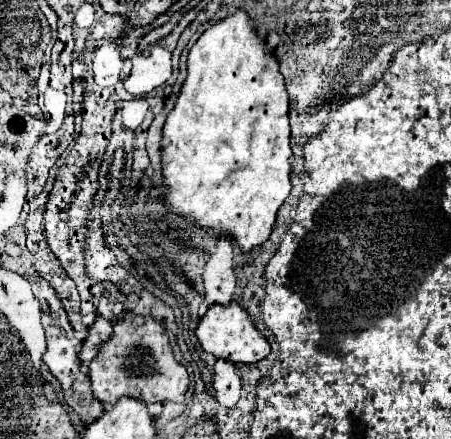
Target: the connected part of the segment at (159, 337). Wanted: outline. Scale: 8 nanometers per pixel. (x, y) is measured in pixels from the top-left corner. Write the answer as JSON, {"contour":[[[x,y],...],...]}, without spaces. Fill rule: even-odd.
{"contour":[[[124,310],[114,318],[114,332],[110,340],[98,348],[96,358],[90,362],[88,376],[94,396],[108,404],[114,404],[120,396],[130,396],[146,404],[164,400],[184,402],[190,384],[186,366],[174,358],[166,326],[152,316],[140,316],[130,310]]]}

